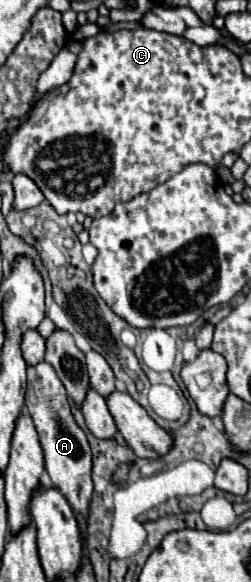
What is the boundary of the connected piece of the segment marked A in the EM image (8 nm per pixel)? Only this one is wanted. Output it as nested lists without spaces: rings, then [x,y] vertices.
[[[40,362],[36,366],[28,368],[28,390],[26,390],[26,410],[34,420],[36,432],[40,436],[40,444],[44,450],[44,462],[46,462],[46,472],[60,488],[60,492],[66,496],[70,506],[76,512],[82,538],[84,538],[84,528],[86,528],[86,510],[88,502],[92,496],[92,452],[88,448],[88,440],[80,426],[74,422],[66,398],[64,384],[56,376],[54,368],[48,362]]]

